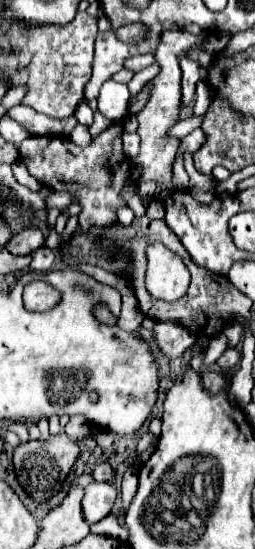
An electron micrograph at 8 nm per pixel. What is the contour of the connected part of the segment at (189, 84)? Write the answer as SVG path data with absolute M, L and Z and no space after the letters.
M181 56L179 62L181 62L181 72L183 72L183 78L181 78L181 106L187 106L195 98L195 84L205 78L205 70L197 62L187 60L185 56Z

